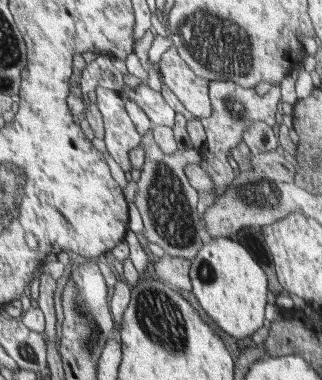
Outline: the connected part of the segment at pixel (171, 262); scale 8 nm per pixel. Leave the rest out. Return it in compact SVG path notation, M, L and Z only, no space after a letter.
M166 253L166 255L155 263L155 269L157 275L159 275L161 279L168 281L169 285L193 292L193 265L194 260L184 257L173 257L172 255Z

